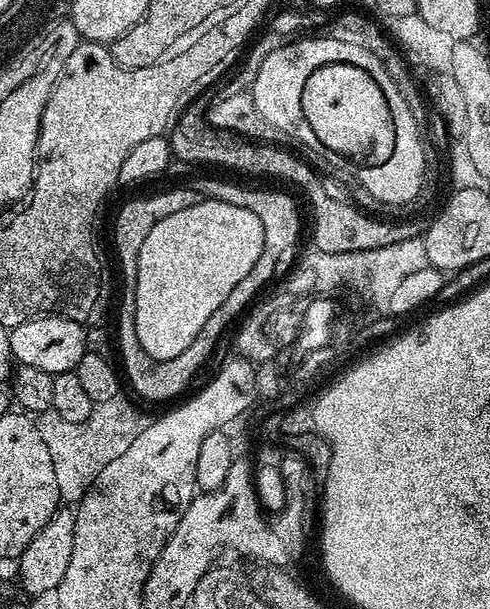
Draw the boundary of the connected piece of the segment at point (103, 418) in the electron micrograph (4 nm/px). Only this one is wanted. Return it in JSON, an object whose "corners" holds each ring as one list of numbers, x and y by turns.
{"corners":[[120,393,103,403,94,403,90,417,81,425,66,423,62,415,53,409,37,414,35,422,42,441,49,448,60,500,66,505,79,504,106,464,122,455,122,451,129,446,132,431,141,428,144,423,133,405]]}

